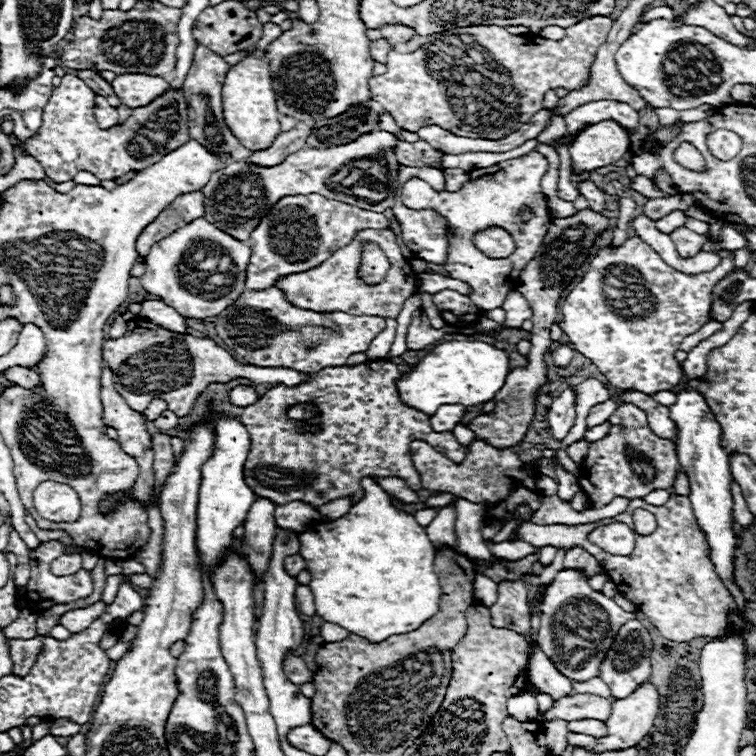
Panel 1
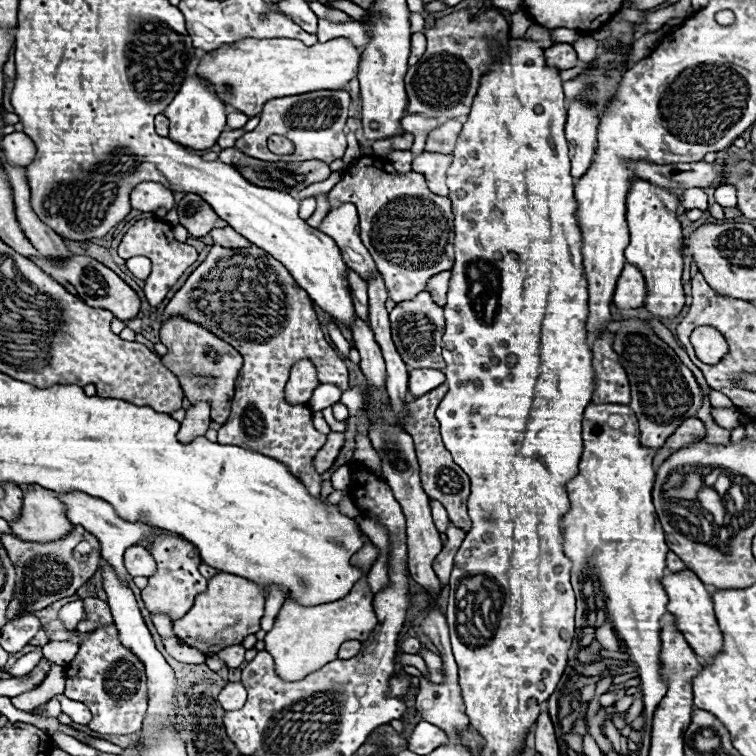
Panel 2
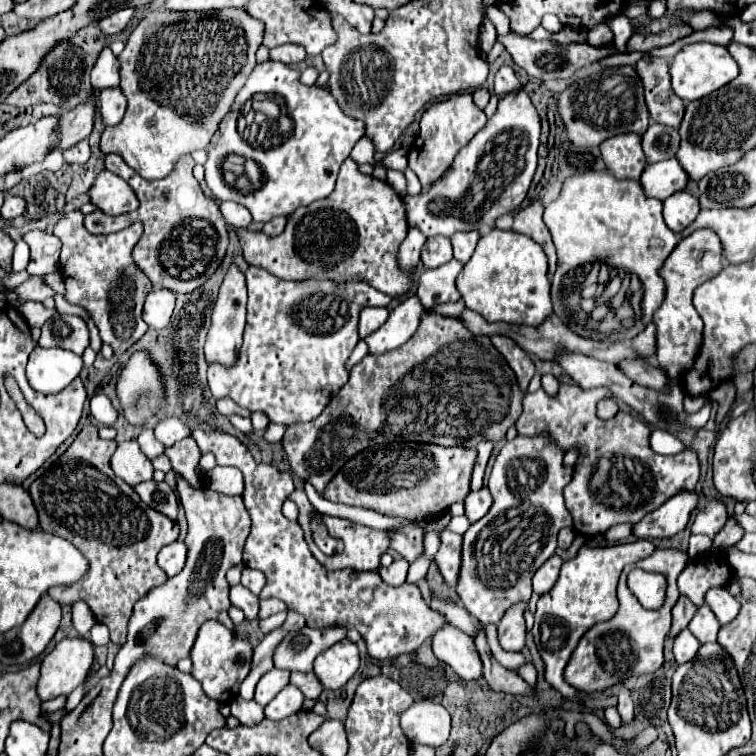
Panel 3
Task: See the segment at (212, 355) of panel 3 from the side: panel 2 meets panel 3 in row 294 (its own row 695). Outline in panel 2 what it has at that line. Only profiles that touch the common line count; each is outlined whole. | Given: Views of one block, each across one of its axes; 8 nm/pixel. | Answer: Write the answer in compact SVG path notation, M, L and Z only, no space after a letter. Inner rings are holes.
M228 682L218 694L218 702L224 710L240 710L246 704L246 688L242 682Z

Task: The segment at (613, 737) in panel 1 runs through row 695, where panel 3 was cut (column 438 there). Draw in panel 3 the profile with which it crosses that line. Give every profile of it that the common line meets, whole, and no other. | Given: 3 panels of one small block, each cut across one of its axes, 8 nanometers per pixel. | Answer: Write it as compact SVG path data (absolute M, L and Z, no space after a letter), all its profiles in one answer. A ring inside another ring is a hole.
M444 626L432 636L432 650L438 660L446 662L462 680L482 678L482 662L474 640L454 626Z

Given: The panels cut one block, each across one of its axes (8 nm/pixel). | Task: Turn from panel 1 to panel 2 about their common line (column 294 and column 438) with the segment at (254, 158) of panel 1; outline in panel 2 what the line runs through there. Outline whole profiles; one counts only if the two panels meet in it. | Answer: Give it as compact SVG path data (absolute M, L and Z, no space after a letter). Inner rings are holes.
M446 120L442 126L434 128L428 134L426 150L442 152L442 154L452 154L454 146L456 146L456 140L458 140L458 134L460 134L460 128L462 128L462 122Z

